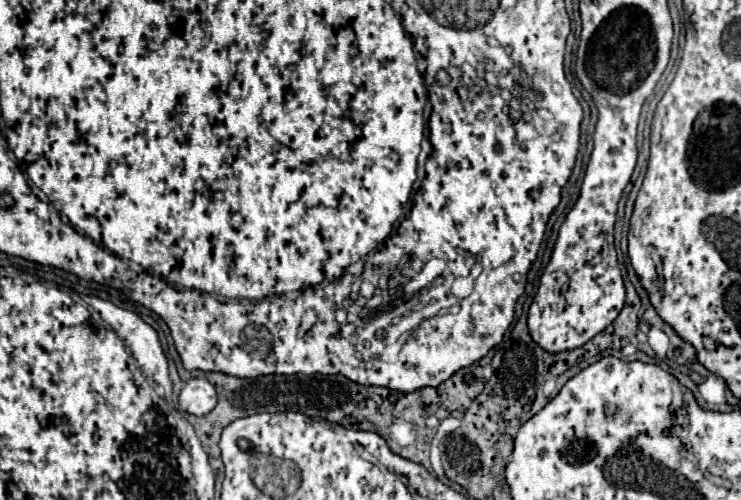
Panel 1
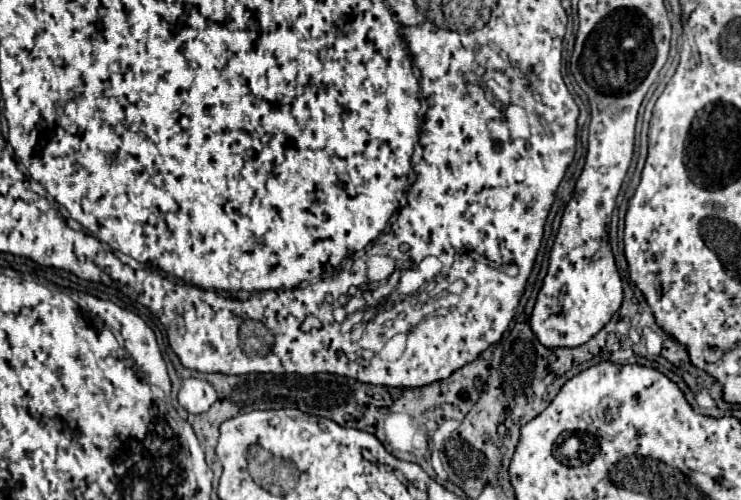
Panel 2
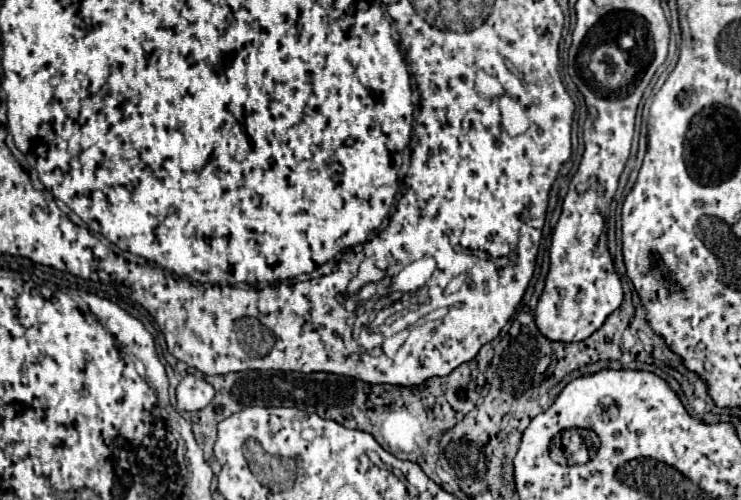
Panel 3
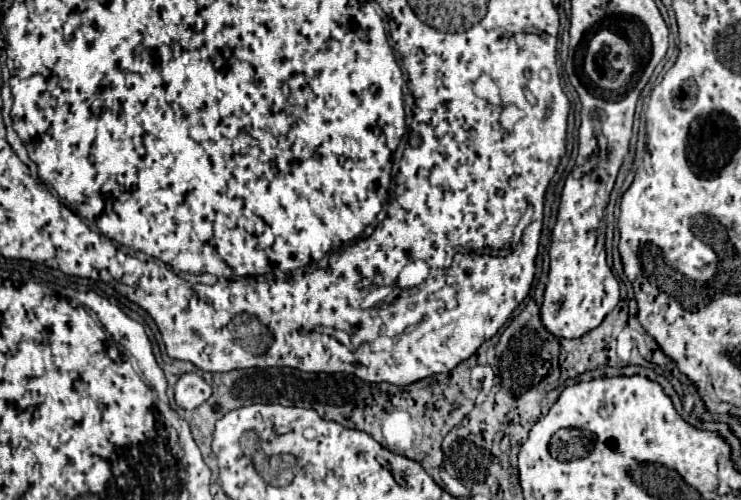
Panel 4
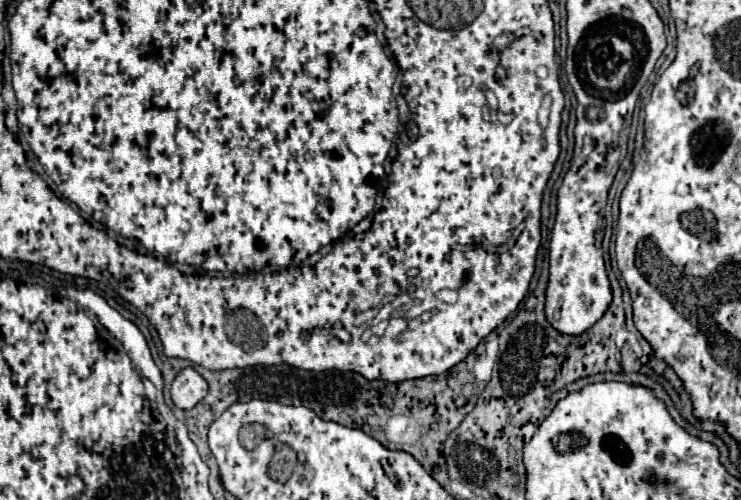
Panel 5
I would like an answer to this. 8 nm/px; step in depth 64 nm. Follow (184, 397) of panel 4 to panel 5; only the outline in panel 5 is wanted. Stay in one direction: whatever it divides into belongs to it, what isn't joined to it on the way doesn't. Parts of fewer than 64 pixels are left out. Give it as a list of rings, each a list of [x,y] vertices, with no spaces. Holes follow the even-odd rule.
[[[184,368],[176,376],[176,380],[172,382],[172,388],[170,388],[174,404],[182,410],[190,410],[198,402],[202,402],[206,392],[208,392],[208,384],[194,368]]]

